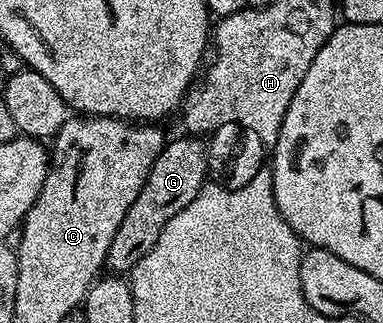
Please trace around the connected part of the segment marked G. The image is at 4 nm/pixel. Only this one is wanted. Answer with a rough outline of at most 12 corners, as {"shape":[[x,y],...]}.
{"shape":[[164,146],[105,264],[129,273],[208,182],[209,147]]}

